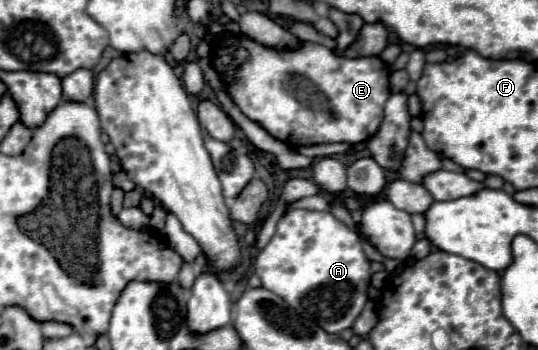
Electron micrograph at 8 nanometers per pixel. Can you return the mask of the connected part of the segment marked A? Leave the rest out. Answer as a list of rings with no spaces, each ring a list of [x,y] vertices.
[[[288,208],[276,224],[276,234],[258,254],[254,268],[266,290],[278,294],[302,318],[316,322],[330,334],[352,328],[368,300],[370,264],[362,250],[362,238],[330,212]]]

